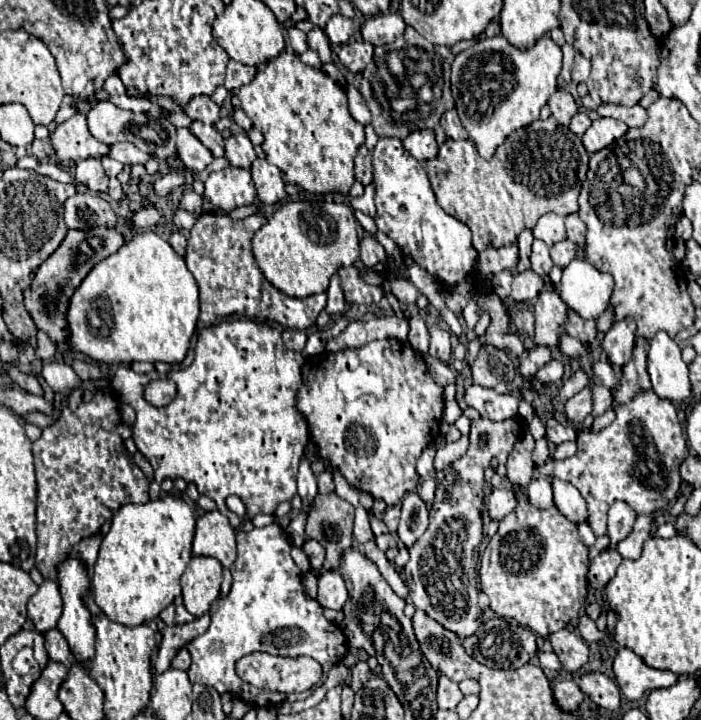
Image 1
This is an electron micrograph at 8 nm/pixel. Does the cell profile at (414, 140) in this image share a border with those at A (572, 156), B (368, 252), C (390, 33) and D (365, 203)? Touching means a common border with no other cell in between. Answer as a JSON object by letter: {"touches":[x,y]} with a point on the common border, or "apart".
{"A":{"touches":[434,156]},"B":"apart","C":"apart","D":"apart"}

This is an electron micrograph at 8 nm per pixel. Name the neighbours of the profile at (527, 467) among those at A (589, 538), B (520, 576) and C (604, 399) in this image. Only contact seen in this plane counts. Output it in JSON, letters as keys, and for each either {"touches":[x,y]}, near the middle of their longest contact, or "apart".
{"A":"apart","B":{"touches":[518,487]},"C":"apart"}

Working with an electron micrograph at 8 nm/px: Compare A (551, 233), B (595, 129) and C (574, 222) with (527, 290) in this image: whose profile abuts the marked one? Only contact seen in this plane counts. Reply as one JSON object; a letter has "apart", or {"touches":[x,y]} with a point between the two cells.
{"A":"apart","B":"apart","C":"apart"}

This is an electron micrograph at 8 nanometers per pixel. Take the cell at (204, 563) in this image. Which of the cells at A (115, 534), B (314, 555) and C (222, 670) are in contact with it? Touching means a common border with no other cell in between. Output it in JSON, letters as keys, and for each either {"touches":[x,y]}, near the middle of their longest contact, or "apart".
{"A":{"touches":[182,574]},"B":"apart","C":{"touches":[213,601]}}

